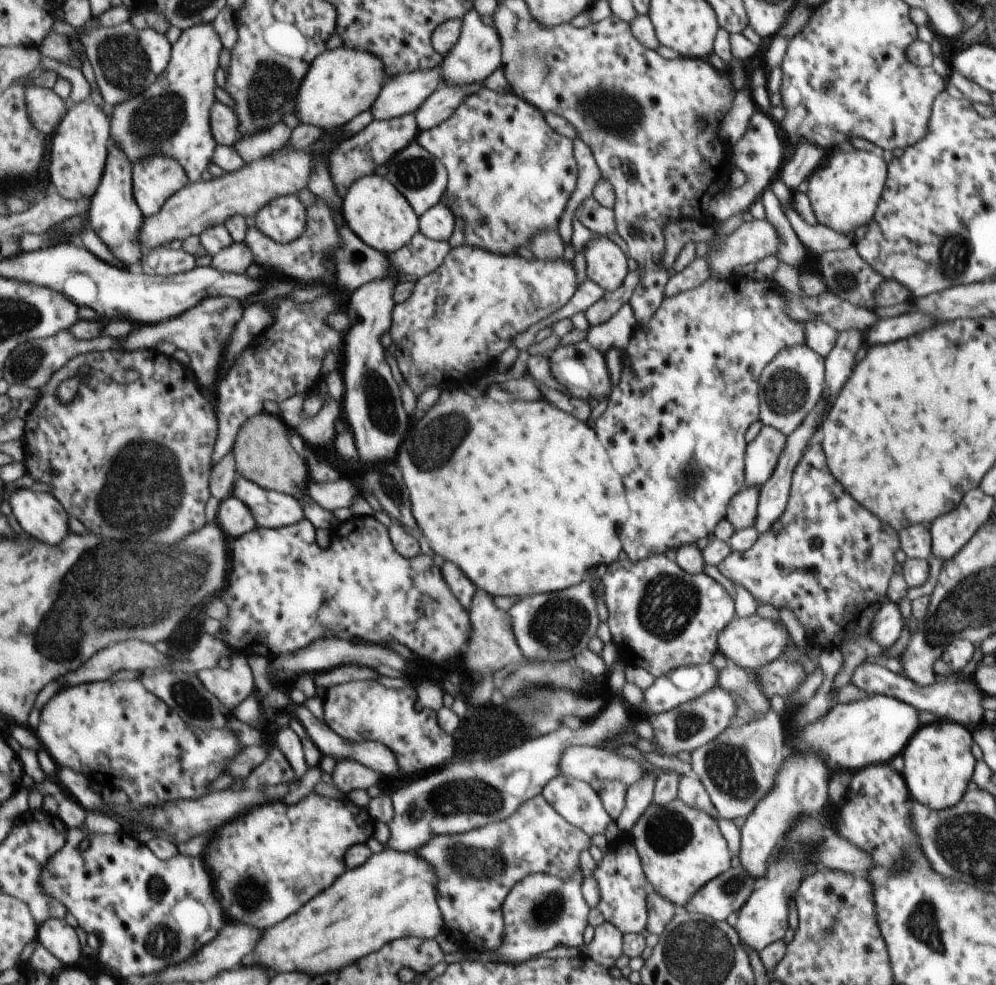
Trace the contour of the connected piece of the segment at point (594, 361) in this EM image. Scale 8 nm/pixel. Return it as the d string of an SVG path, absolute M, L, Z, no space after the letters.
M586 339L573 345L557 348L554 353L549 354L548 362L550 363L550 372L558 380L558 384L566 388L570 397L596 404L612 392L612 382L610 382L610 374L606 368L606 358L604 358L602 351L590 346Z

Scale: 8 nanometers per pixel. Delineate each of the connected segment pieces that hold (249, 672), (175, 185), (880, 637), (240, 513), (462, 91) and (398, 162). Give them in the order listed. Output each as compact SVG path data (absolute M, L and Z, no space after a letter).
M233 653L230 663L230 668L217 665L215 668L203 669L198 673L204 684L234 712L257 692L257 680L247 656Z
M158 154L135 163L134 182L138 204L145 216L154 216L167 200L191 183L191 178L178 158Z
M888 601L877 614L873 622L872 640L878 642L882 648L892 646L900 637L905 626L905 621L899 610L898 602Z
M234 496L223 501L219 518L222 526L226 528L226 532L236 538L259 527L250 507L244 504L240 498Z
M473 84L472 86L444 86L440 85L414 112L420 132L432 130L435 126L440 126L446 122L458 106L465 102L470 94L476 94L483 84Z
M413 141L404 150L401 150L393 160L386 165L388 182L408 200L414 212L421 217L426 210L440 203L448 184L448 172L437 158L434 158L425 148L422 148L418 141Z

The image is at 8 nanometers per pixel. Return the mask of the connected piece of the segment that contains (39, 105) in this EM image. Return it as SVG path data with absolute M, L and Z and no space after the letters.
M42 86L26 87L30 114L37 127L48 135L54 135L61 128L62 122L70 112L72 103L60 98L53 89Z

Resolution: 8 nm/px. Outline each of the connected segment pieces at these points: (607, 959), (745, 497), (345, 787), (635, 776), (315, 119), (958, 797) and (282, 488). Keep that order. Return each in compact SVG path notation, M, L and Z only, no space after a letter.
M605 920L600 926L595 927L594 938L587 944L587 953L590 954L590 958L594 958L594 962L610 969L624 954L623 932Z
M746 488L741 490L733 498L728 508L728 522L736 531L750 528L755 524L757 504L759 500L759 488Z
M344 759L337 763L333 773L333 784L346 795L354 790L367 790L378 784L376 770L370 770L364 763L354 759Z
M570 746L560 756L560 774L585 783L592 780L620 780L627 786L644 776L644 766L634 758L620 757L606 748Z
M345 44L321 54L309 70L298 96L298 118L302 124L328 131L344 127L358 114L371 110L384 90L385 63L370 51L354 50Z
M938 720L920 725L910 744L905 744L901 752L904 760L901 774L904 774L910 795L932 810L946 810L960 805L973 786L973 776L979 762L974 760L970 746L972 736L961 723Z
M264 412L250 419L235 445L240 474L268 490L300 496L311 482L312 474L307 458L296 452L290 437L288 424L279 414Z

